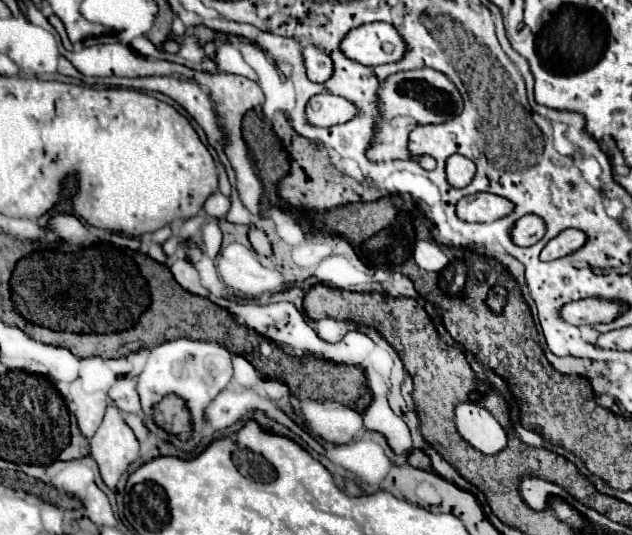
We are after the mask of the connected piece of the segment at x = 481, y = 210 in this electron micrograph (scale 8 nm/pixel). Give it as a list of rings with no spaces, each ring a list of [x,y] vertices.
[[[472,193],[456,203],[456,215],[468,223],[490,223],[506,217],[514,205],[492,193]]]

